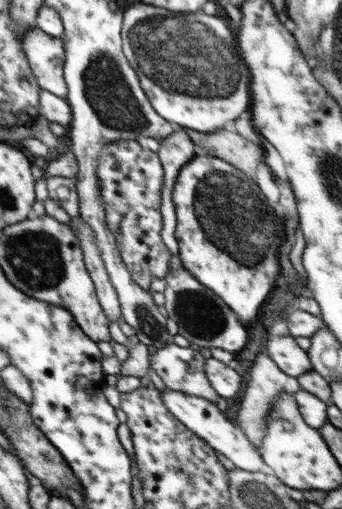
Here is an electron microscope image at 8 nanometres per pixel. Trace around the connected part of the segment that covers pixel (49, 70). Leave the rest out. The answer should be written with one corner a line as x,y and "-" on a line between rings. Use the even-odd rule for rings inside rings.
35,28
27,31
22,44
39,87
66,99
68,87
63,72
65,50
61,38

